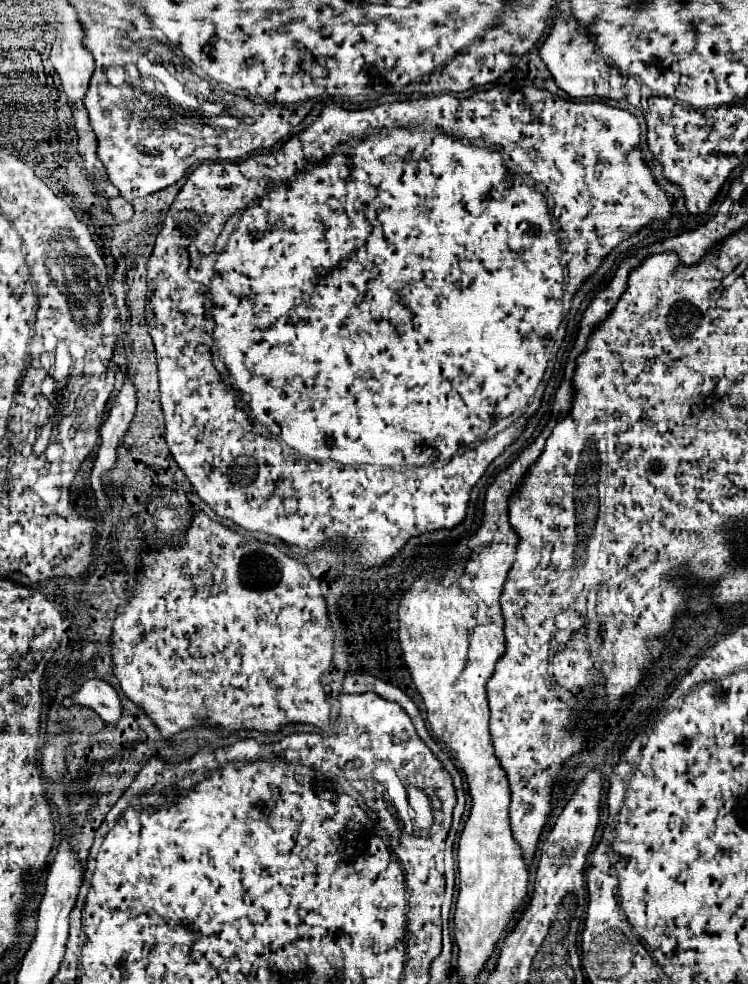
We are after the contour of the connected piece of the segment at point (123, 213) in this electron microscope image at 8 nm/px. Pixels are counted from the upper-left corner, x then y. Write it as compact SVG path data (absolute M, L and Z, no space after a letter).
M122 197L110 199L106 209L108 209L108 213L110 213L110 215L114 215L114 217L116 217L116 221L128 221L128 219L134 215L132 205L130 205L126 199L122 199Z

